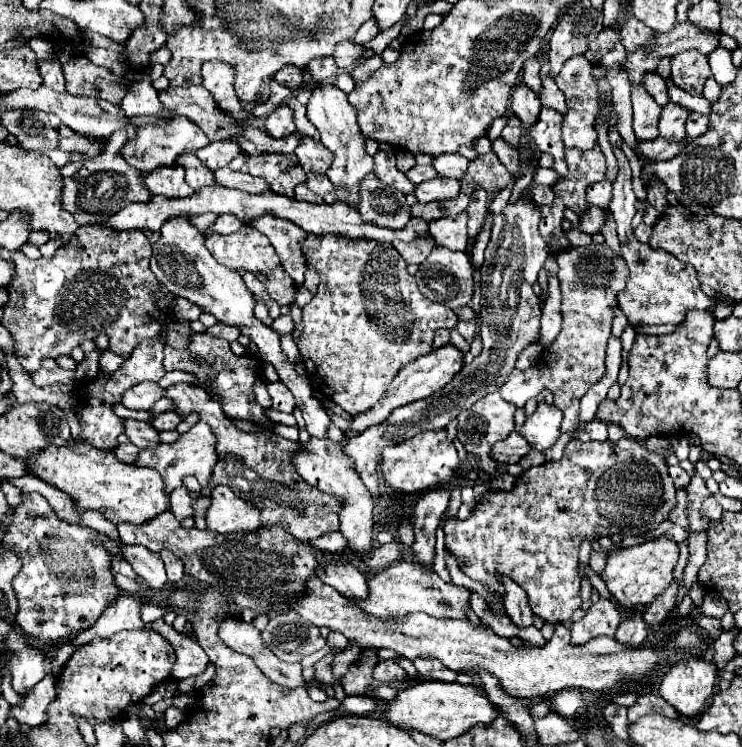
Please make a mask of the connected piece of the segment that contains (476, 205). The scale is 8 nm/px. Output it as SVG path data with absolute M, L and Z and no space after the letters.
M475 190L469 198L469 206L467 206L467 216L469 216L469 248L467 254L471 254L479 232L485 226L485 218L487 218L487 192Z

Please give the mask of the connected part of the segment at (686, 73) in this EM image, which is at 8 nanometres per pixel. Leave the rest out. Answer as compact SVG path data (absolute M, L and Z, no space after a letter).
M685 50L671 60L673 82L677 88L683 88L687 94L701 94L707 78L711 76L707 56L697 50Z

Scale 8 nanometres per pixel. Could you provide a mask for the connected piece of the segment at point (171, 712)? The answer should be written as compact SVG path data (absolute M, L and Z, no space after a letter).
M171 706L165 711L164 725L168 730L178 726L185 719L185 714L178 708Z

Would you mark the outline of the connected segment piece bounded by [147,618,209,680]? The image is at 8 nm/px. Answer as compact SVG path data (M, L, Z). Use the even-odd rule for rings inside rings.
M163 618L147 624L147 628L159 632L161 636L165 636L165 640L169 640L169 644L173 644L175 650L175 664L173 664L173 672L171 676L175 680L185 680L189 676L197 676L207 668L207 654L205 650L195 642L195 638L191 638L185 632L177 632L173 626L165 624Z

